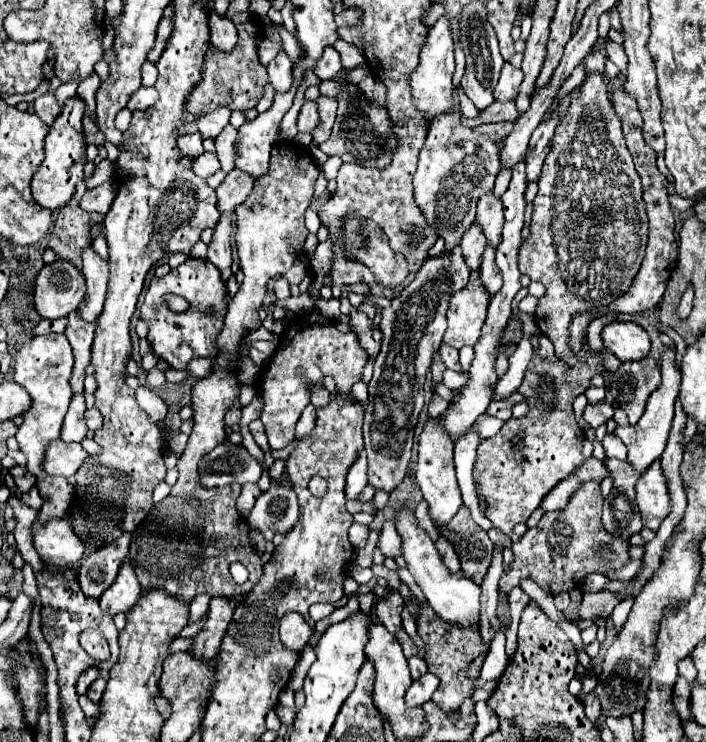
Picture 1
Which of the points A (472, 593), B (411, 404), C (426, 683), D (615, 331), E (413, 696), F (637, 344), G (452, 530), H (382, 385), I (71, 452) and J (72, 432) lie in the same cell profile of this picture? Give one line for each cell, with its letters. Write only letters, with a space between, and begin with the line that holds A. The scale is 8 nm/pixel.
A
B H
C E
D F
G
I
J

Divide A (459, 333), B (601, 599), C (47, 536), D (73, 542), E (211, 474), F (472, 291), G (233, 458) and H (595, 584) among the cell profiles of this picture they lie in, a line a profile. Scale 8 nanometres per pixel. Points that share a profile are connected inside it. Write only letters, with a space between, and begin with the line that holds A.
A F
B
C D
E G
H

